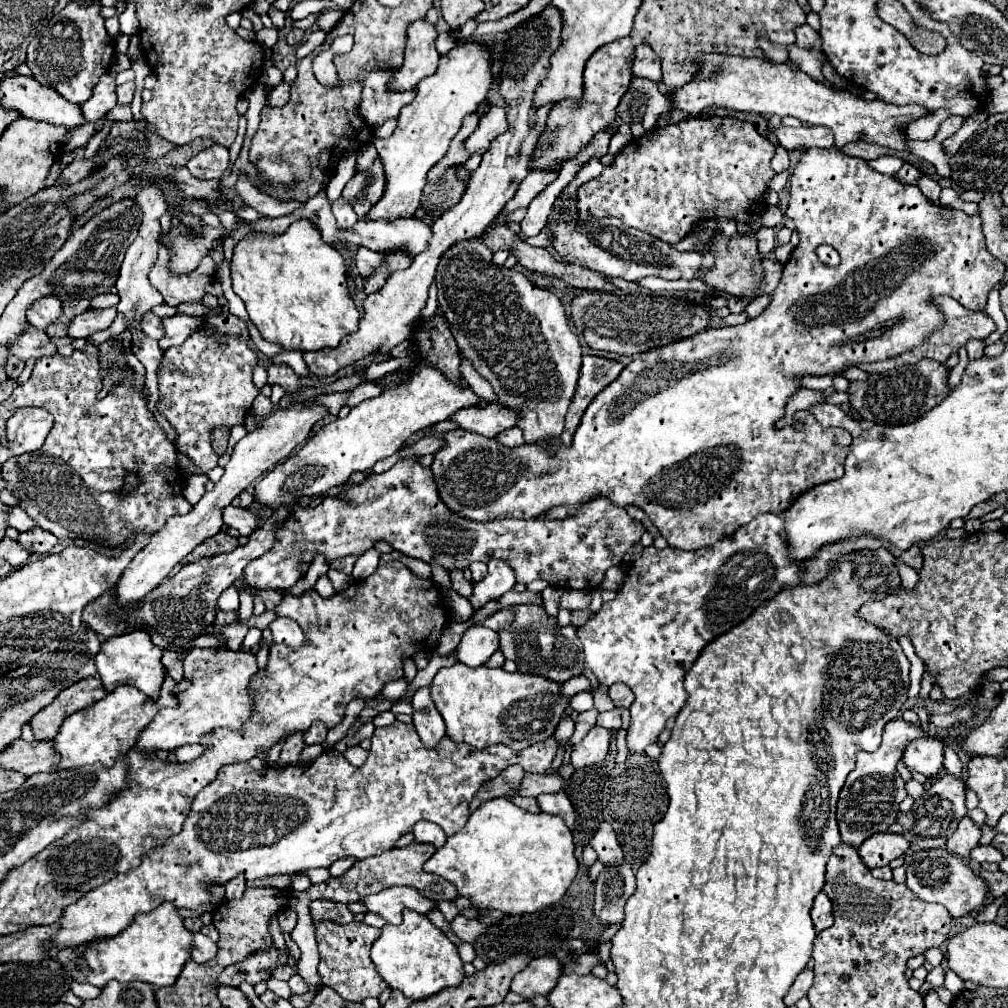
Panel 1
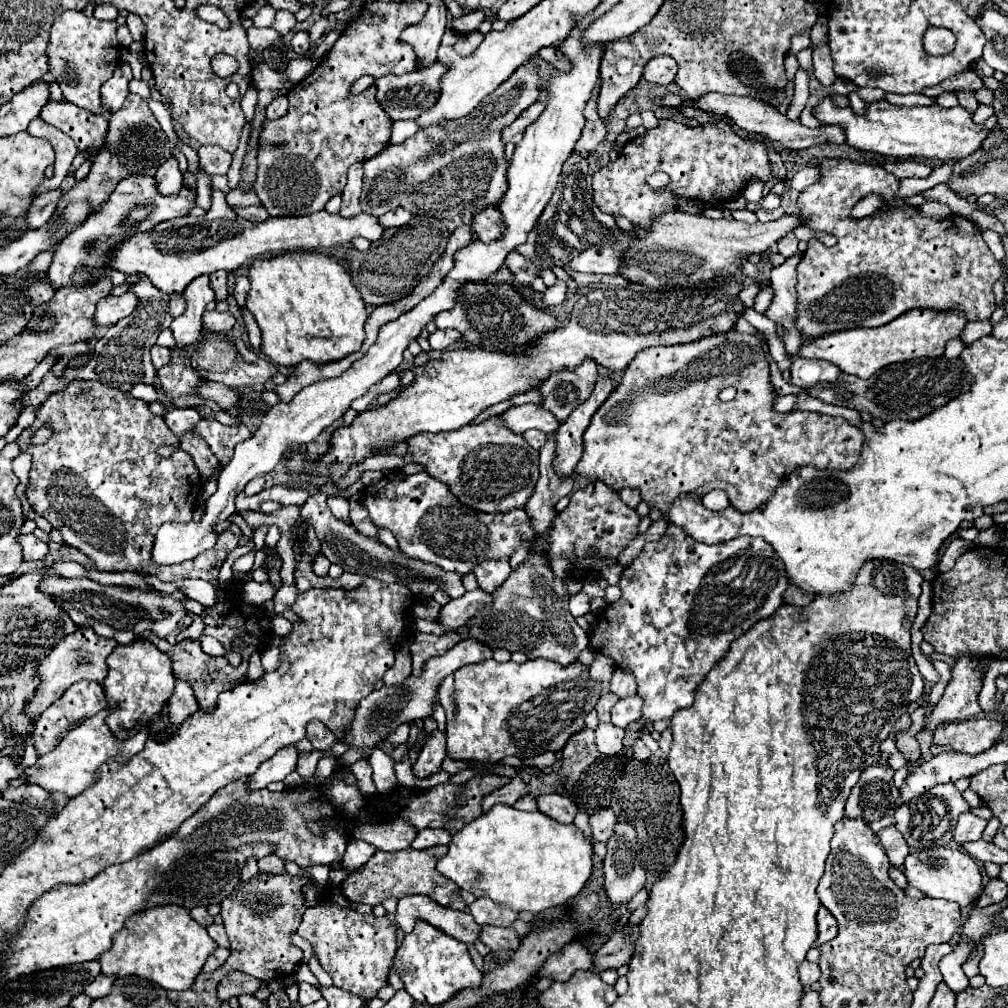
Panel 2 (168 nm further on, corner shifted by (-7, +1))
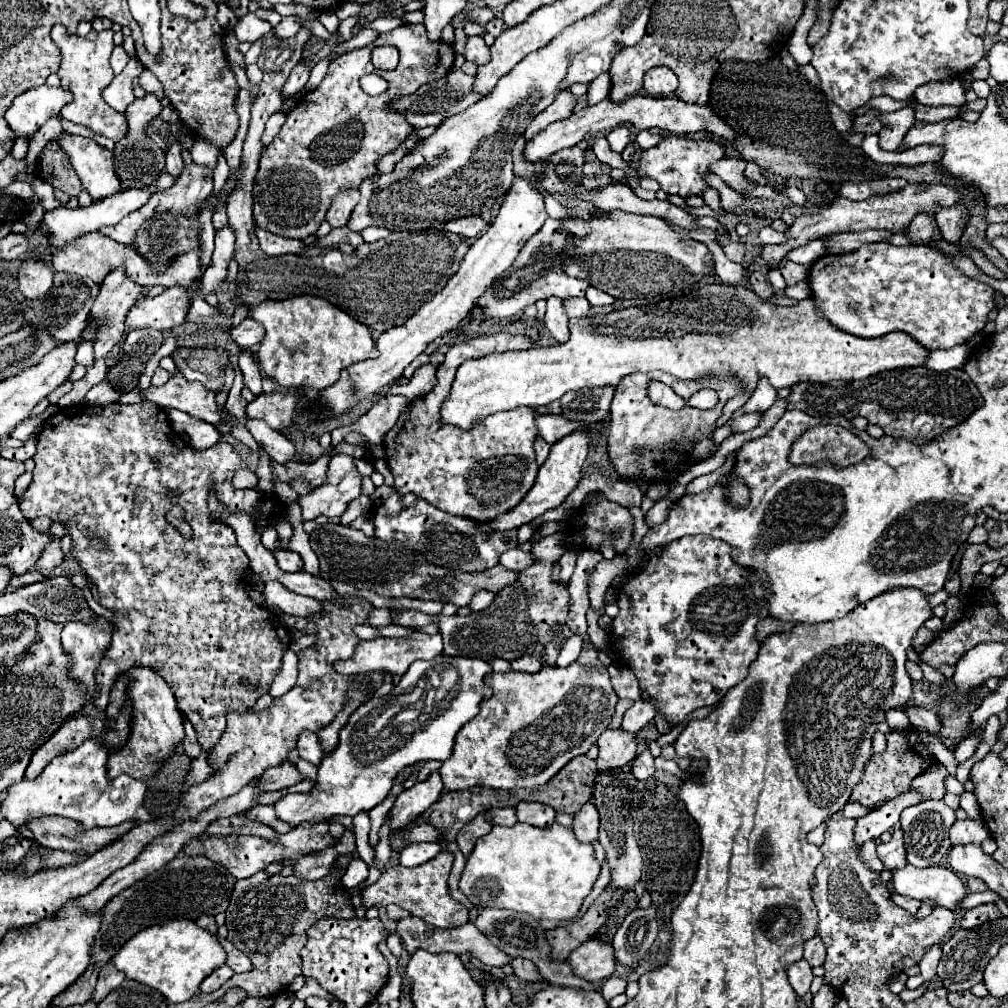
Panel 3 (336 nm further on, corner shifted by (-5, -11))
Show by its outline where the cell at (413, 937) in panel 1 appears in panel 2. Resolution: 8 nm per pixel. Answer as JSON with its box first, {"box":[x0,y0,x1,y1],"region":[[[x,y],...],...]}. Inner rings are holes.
{"box":[393,920,481,1004],"region":[[[417,920],[413,932],[405,934],[397,956],[393,960],[393,970],[405,984],[405,990],[419,1004],[443,1004],[463,988],[477,988],[481,984],[481,972],[475,968],[469,950],[463,942],[453,936],[445,936],[439,928]]]}

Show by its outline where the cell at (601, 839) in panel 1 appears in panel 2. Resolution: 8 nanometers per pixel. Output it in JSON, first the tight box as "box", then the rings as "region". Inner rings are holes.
{"box":[591,808,617,842],"region":[[[611,808],[599,810],[591,816],[591,830],[593,830],[593,838],[595,842],[609,842],[609,836],[613,836],[613,828],[617,824],[617,816],[613,814]]]}

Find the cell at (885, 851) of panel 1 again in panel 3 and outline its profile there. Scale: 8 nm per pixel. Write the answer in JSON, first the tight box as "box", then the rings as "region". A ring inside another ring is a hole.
{"box":[877,828,907,870],"region":[[[895,828],[891,832],[889,842],[881,842],[877,846],[877,856],[885,864],[887,870],[891,868],[903,868],[907,864],[905,860],[905,842],[903,842],[903,830]]]}

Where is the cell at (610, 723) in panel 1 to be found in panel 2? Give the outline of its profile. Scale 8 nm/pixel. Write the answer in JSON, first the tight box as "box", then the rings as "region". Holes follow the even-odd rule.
{"box":[611,696,643,728],"region":[[[639,696],[619,700],[611,710],[611,724],[625,728],[627,724],[641,718],[641,706],[643,706],[643,700]]]}

